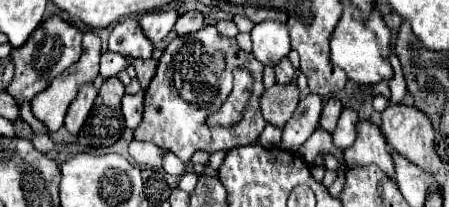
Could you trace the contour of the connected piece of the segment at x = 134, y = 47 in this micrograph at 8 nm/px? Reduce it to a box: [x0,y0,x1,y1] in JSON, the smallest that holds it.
[108,18,152,58]

